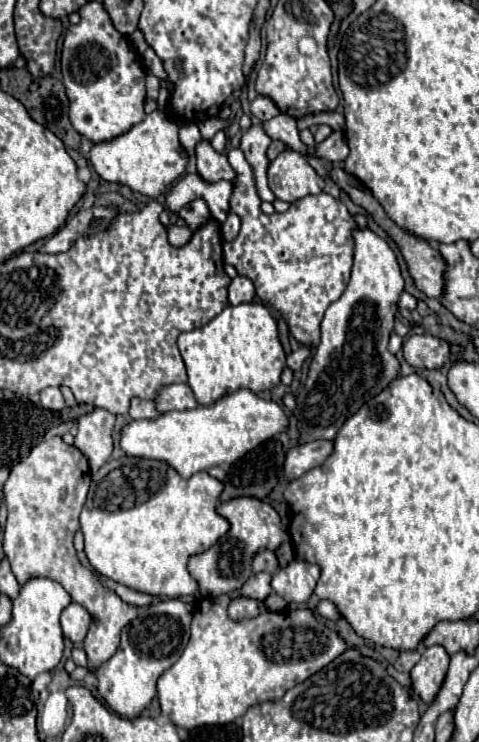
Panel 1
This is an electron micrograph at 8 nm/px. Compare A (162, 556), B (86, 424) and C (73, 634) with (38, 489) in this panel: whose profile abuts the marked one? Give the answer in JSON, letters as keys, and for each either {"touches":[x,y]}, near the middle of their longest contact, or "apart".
{"A":{"touches":[84,502]},"B":{"touches":[83,456]},"C":{"touches":[89,614]}}

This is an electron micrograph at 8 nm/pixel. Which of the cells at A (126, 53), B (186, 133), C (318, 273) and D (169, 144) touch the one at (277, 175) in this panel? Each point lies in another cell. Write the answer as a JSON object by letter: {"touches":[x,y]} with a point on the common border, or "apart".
{"A":"apart","B":"apart","C":{"touches":[305,195]},"D":"apart"}

